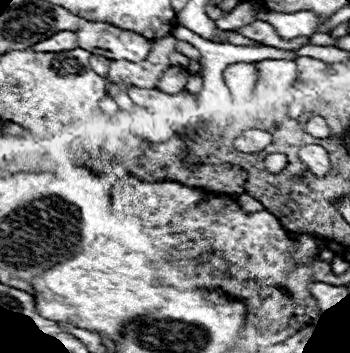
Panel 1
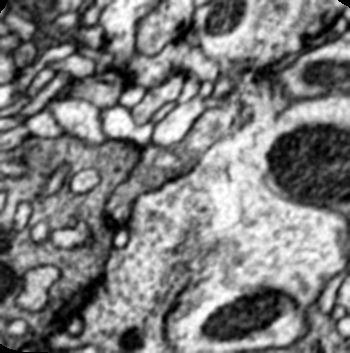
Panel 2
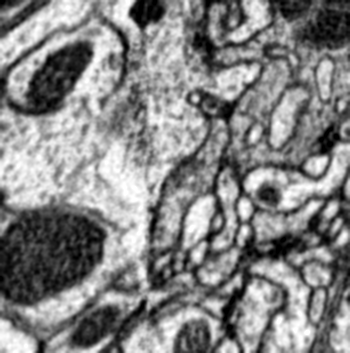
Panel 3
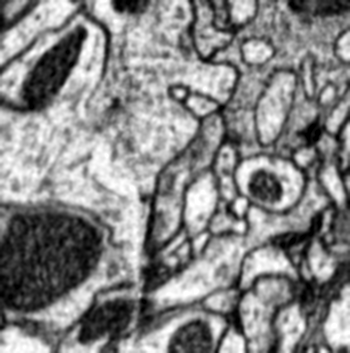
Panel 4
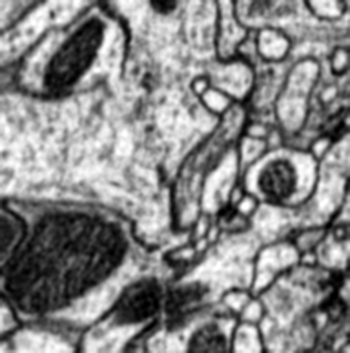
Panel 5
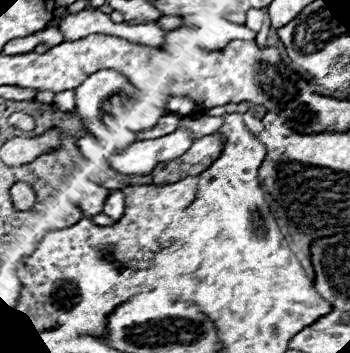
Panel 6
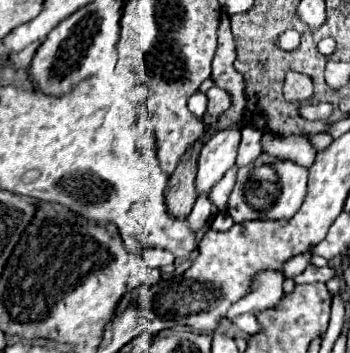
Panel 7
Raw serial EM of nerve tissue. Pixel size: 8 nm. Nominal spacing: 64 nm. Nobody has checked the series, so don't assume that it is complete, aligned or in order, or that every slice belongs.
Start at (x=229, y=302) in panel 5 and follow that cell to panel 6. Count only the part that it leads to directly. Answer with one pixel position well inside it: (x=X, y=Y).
(x=261, y=37)

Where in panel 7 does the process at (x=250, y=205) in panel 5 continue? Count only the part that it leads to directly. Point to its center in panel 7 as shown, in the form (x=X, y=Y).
(x=222, y=223)

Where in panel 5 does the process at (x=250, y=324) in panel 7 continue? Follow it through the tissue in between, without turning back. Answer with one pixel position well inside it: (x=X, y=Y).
(x=254, y=311)

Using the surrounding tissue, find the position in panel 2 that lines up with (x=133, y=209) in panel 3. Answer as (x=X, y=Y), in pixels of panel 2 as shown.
(x=226, y=164)

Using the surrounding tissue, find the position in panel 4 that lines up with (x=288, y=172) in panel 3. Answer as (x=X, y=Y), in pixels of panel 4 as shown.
(x=280, y=164)

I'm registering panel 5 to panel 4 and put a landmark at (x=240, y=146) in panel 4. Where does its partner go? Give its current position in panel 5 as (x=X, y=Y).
(x=257, y=142)

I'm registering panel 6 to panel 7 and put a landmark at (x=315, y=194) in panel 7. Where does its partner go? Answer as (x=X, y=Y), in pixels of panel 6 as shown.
(x=81, y=69)

